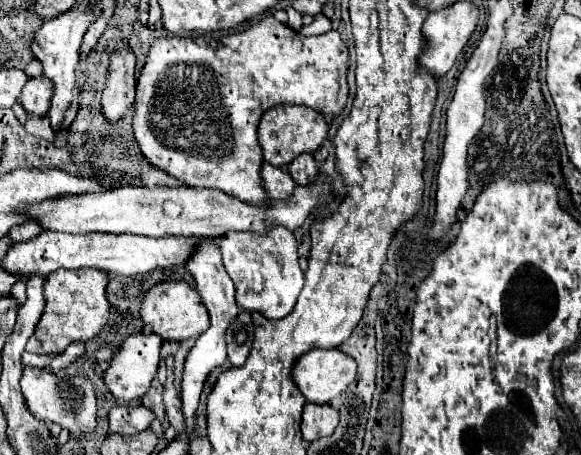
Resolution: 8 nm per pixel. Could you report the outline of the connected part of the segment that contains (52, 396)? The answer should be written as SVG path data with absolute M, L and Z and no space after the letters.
M26 367L20 379L20 387L32 415L44 423L58 423L70 435L92 435L98 427L98 401L92 381L86 373L48 373L44 369Z

